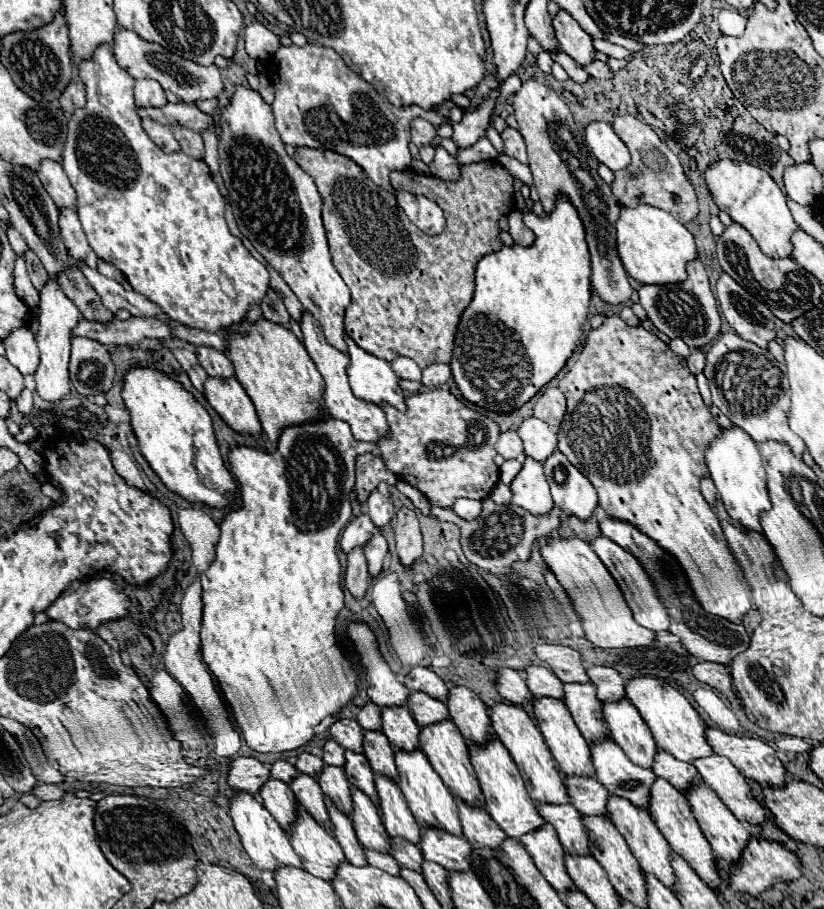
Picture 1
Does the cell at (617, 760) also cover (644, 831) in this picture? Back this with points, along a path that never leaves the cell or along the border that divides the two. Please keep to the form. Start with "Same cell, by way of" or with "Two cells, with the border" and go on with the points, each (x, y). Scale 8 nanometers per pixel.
Two cells, with the border (610, 795), (619, 795), (619, 797), (629, 799), (629, 801), (631, 801), (631, 803), (634, 803), (637, 807), (647, 809)

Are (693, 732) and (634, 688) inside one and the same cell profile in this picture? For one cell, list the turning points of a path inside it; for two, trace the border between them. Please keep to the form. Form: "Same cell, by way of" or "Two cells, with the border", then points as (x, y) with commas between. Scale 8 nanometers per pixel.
Same cell, by way of (640, 688)

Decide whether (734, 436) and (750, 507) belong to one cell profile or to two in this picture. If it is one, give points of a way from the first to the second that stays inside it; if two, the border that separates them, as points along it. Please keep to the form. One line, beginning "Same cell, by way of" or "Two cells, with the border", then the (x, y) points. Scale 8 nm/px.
Same cell, by way of (737, 471)

